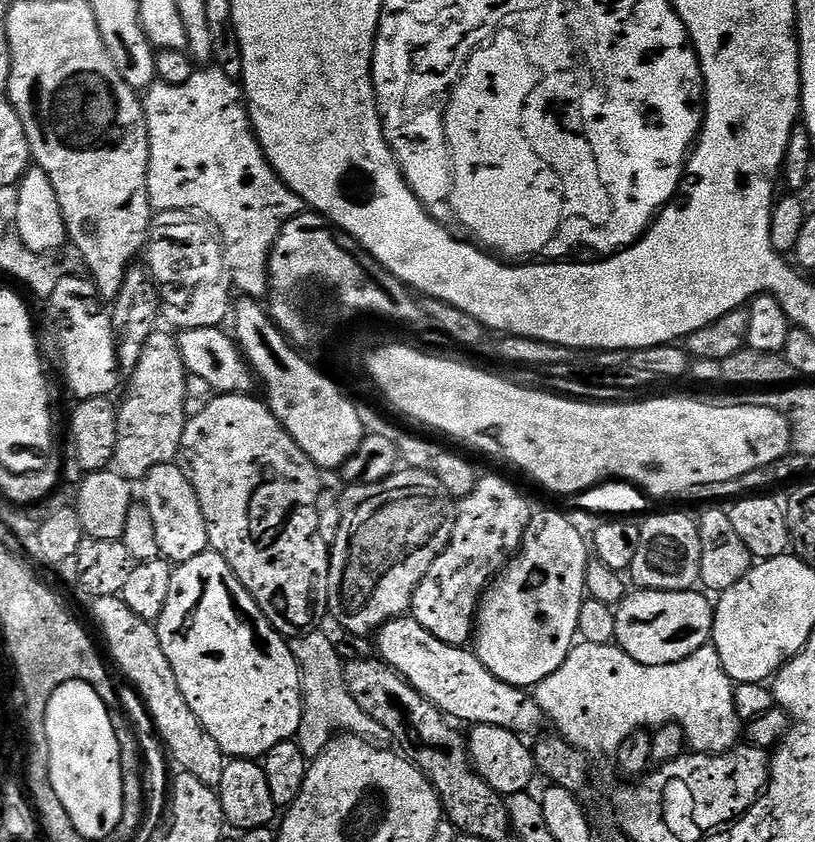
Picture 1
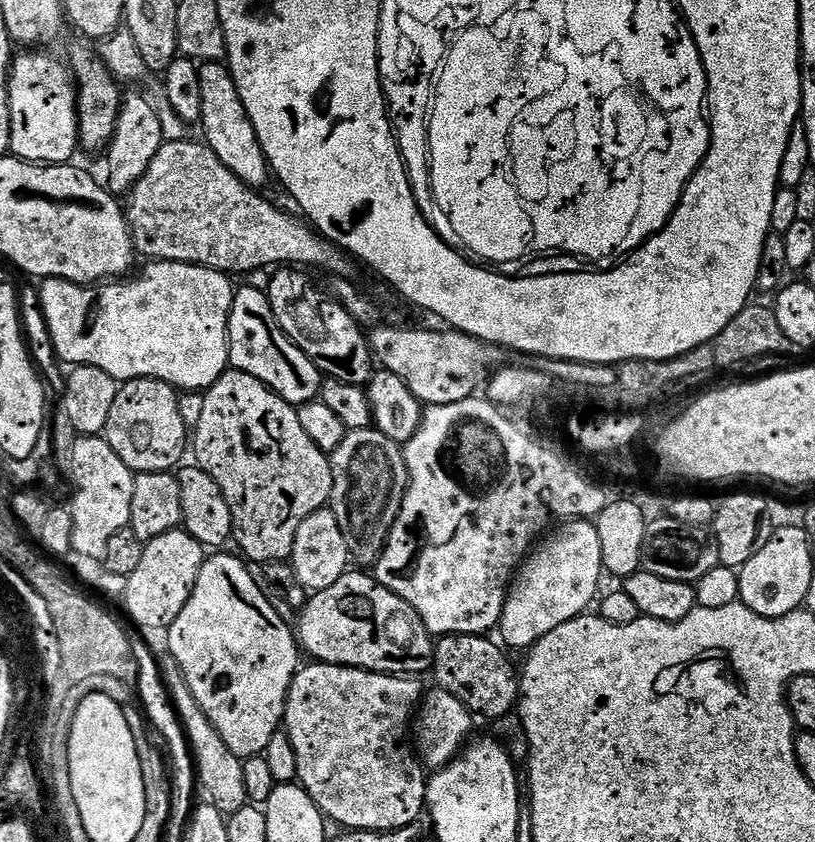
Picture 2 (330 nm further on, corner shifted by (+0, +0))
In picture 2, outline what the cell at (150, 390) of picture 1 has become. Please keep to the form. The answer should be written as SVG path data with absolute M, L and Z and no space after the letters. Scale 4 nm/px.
M155 378L129 380L121 387L102 435L110 450L114 450L114 454L118 454L134 474L172 472L181 463L184 444L186 448L190 440L190 430L182 422L177 389Z

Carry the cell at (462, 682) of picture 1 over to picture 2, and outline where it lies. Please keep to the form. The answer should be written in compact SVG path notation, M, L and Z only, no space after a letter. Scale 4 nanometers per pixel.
M349 570L328 589L309 595L307 604L298 612L298 643L313 661L337 664L347 668L365 668L367 672L381 672L387 676L407 676L428 672L434 651L434 637L426 630L422 618L398 594L386 590L375 575Z

